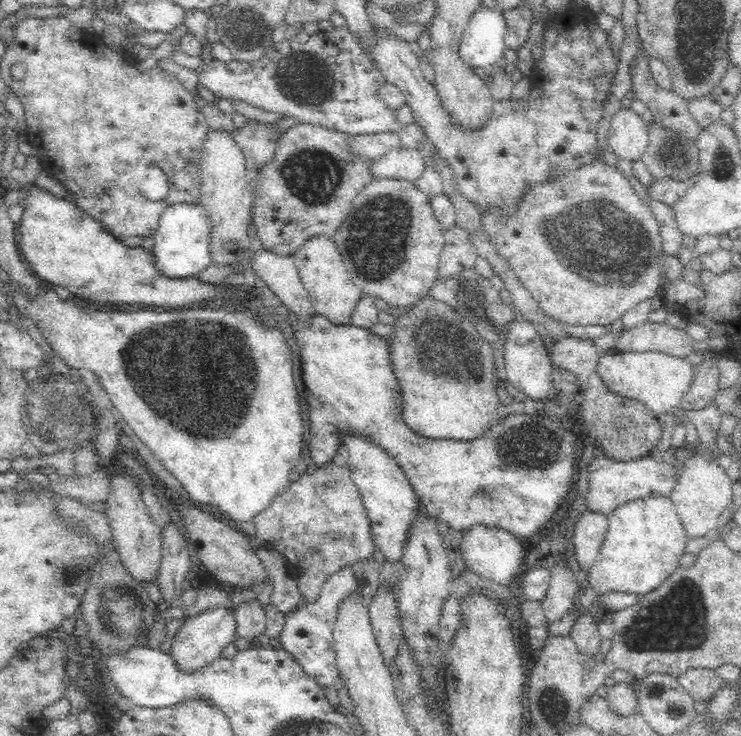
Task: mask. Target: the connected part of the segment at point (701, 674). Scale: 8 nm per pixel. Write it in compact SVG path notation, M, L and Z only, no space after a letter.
M690 668L679 674L677 678L698 706L708 701L723 683L716 669L710 668Z

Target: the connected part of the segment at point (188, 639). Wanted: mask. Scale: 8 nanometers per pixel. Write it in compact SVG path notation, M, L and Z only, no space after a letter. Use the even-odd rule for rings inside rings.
M209 608L200 614L186 616L168 650L170 663L174 663L174 671L178 675L189 675L210 666L214 660L222 656L223 648L235 641L236 628L233 613L224 608Z

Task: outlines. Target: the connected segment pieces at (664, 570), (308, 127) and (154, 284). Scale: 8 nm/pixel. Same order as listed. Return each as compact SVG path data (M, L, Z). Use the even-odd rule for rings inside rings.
M644 496L618 506L608 516L609 531L599 550L598 559L588 570L590 585L598 594L607 591L626 592L642 596L658 588L680 566L682 554L690 550L685 525L680 524L676 508L668 496Z
M300 123L299 125L289 127L288 131L285 132L284 139L281 140L273 162L268 164L264 170L251 177L252 181L255 182L256 188L253 191L251 204L251 222L254 224L257 236L256 246L261 247L264 251L270 251L270 254L292 256L306 241L310 241L314 237L320 235L328 238L332 237L341 252L341 257L351 279L355 282L358 289L362 291L362 294L368 295L373 299L379 298L392 308L416 305L418 301L421 301L428 295L431 286L436 282L439 258L444 246L444 232L440 230L440 225L438 225L438 221L434 217L434 211L430 204L431 200L424 193L416 189L409 180L386 177L372 180L373 177L369 174L370 164L371 162L364 161L364 159L360 159L358 156L350 155L350 151L346 149L346 133L331 131L320 125L310 123Z
M35 183L23 188L20 204L18 246L26 264L40 281L66 287L79 300L185 308L199 305L205 299L231 294L230 290L219 285L202 285L194 277L169 279L160 275L150 262L148 250L142 246L130 248L122 245L77 203L58 198Z

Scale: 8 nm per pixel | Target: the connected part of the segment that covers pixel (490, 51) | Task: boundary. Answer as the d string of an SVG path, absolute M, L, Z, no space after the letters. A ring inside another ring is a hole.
M482 2L472 10L468 19L459 53L471 66L488 69L504 57L508 21L497 4L494 8L488 8Z

